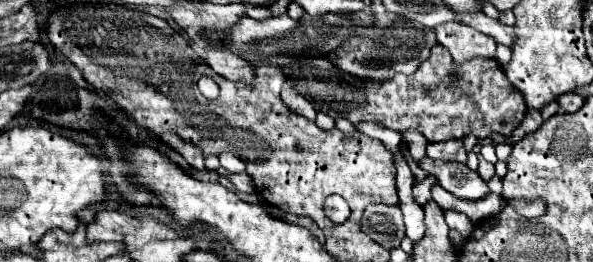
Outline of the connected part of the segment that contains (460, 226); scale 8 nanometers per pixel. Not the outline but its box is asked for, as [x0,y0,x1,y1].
[444,211,474,239]

